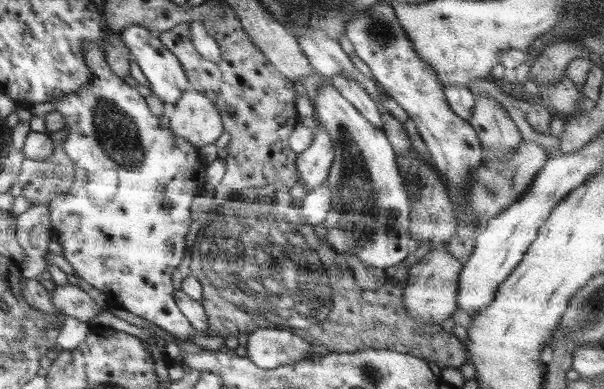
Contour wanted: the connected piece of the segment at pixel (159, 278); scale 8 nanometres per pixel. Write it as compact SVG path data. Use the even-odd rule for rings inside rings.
M86 42L85 45L81 44L81 48L83 48L85 64L87 64L87 68L91 69L93 73L92 79L85 86L82 86L81 90L70 92L63 98L54 98L49 102L55 105L55 111L60 112L64 116L65 129L69 130L69 135L67 135L67 138L62 143L62 147L65 154L68 154L73 164L75 164L74 175L76 176L71 190L54 198L48 204L50 206L51 226L55 233L54 238L63 247L62 256L71 264L74 273L105 293L106 300L110 306L117 306L136 315L141 315L141 318L145 318L145 320L149 320L149 322L173 334L177 340L191 338L197 332L188 321L188 318L179 310L176 300L173 298L174 288L171 284L171 276L173 276L175 268L179 266L187 247L185 246L185 236L187 236L189 225L192 223L191 210L189 208L191 208L191 200L195 196L200 195L199 192L202 191L206 182L206 165L199 158L198 147L194 147L185 139L175 135L170 128L161 126L159 117L149 111L149 107L147 107L147 103L145 103L145 99L139 91L128 85L121 77L109 69L109 65L105 61L106 53L101 47Z

